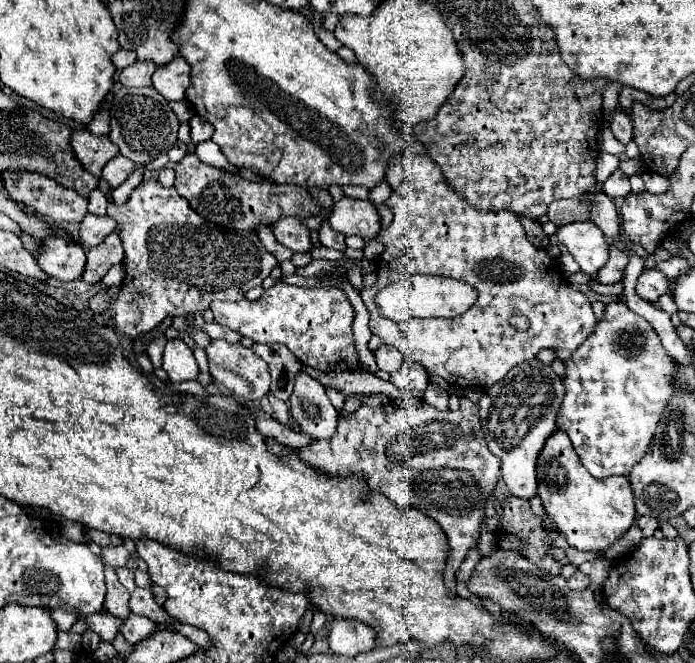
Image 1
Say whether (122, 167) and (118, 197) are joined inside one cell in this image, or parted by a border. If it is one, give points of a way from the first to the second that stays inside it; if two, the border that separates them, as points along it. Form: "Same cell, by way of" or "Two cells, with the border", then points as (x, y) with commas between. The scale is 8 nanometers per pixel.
Two cells, with the border (114, 190), (117, 187), (119, 187), (119, 185), (122, 185), (136, 171), (137, 167)

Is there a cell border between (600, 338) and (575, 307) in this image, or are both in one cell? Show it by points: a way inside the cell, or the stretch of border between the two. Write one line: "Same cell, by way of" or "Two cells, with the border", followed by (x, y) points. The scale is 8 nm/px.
Two cells, with the border (566, 361), (577, 350), (577, 347), (579, 347), (579, 345), (582, 345), (583, 341), (587, 339), (589, 335), (591, 335), (598, 320)

